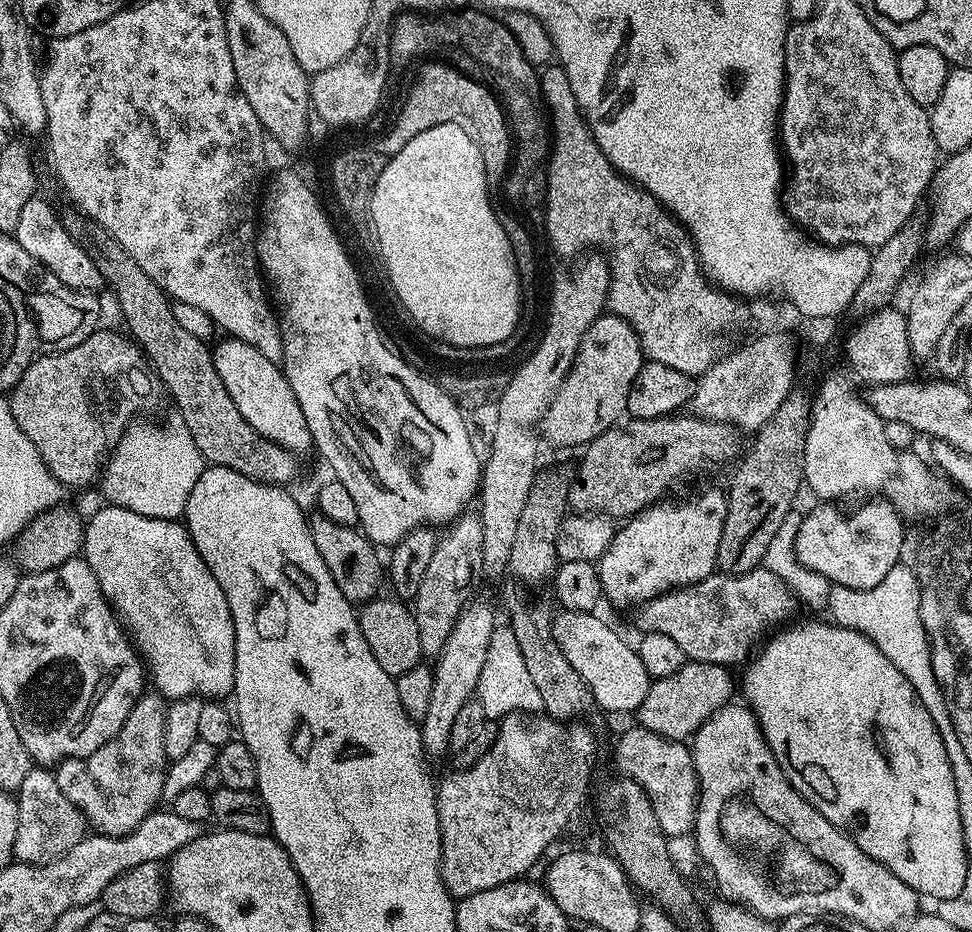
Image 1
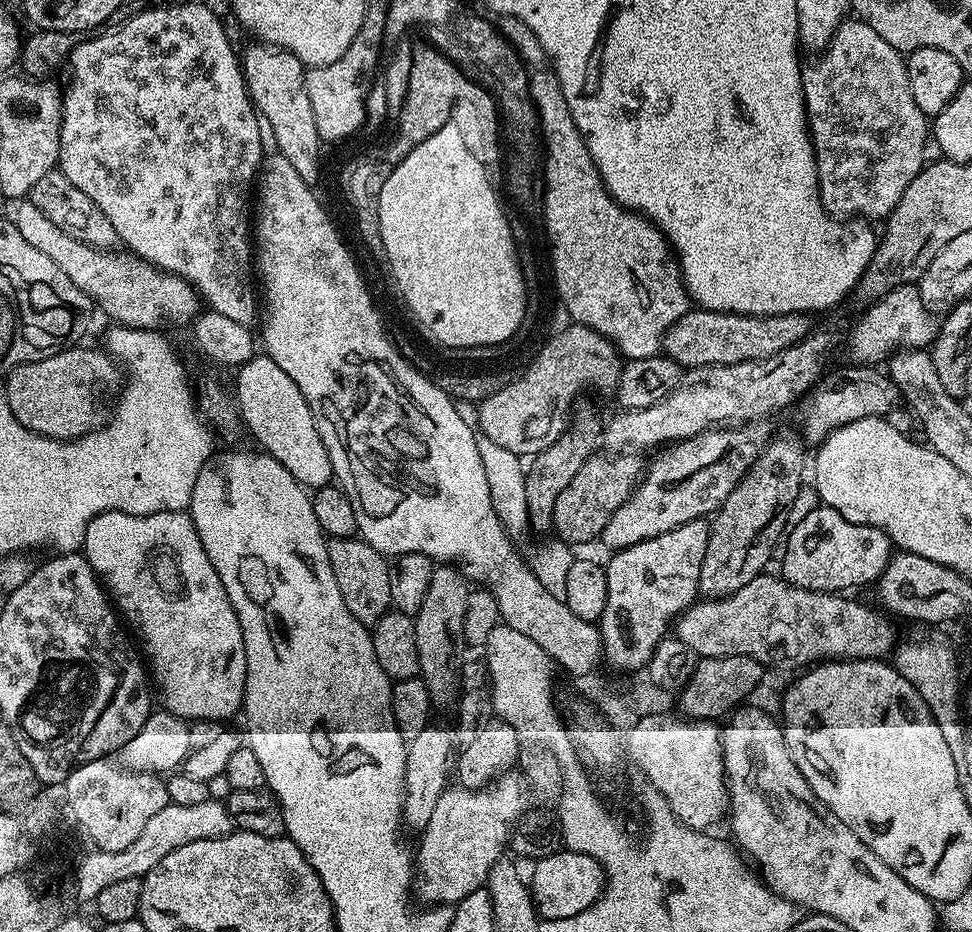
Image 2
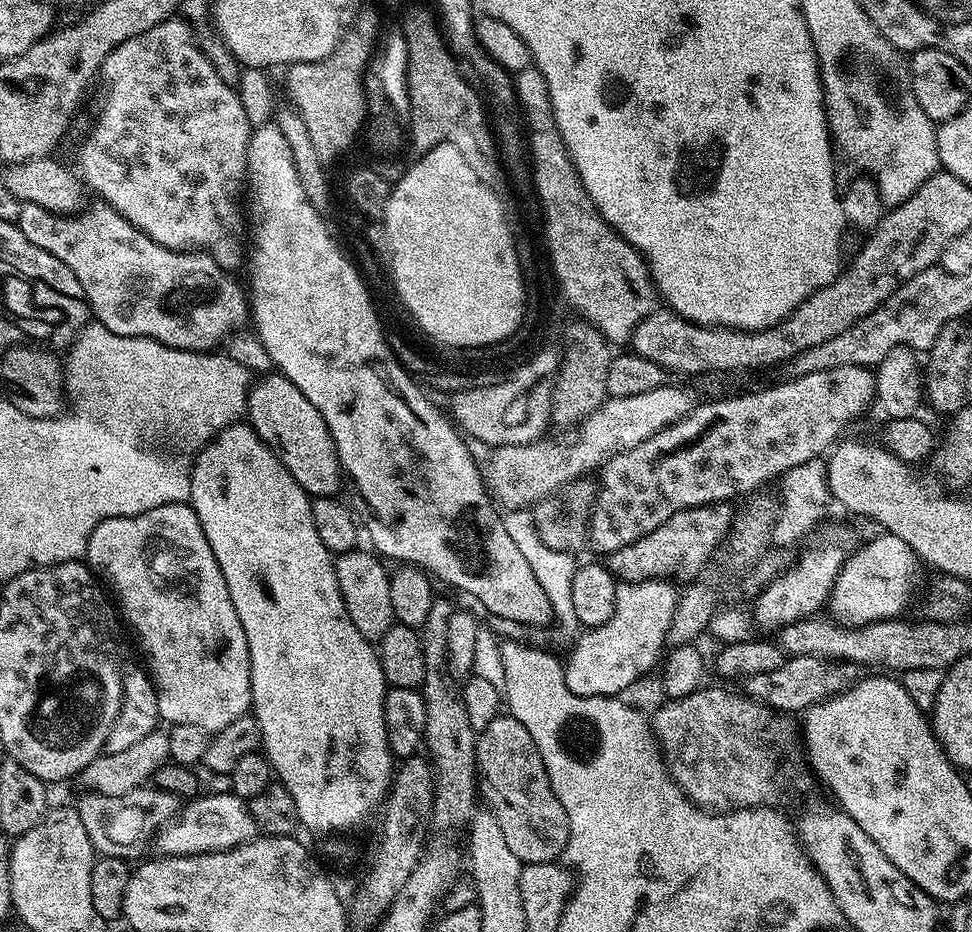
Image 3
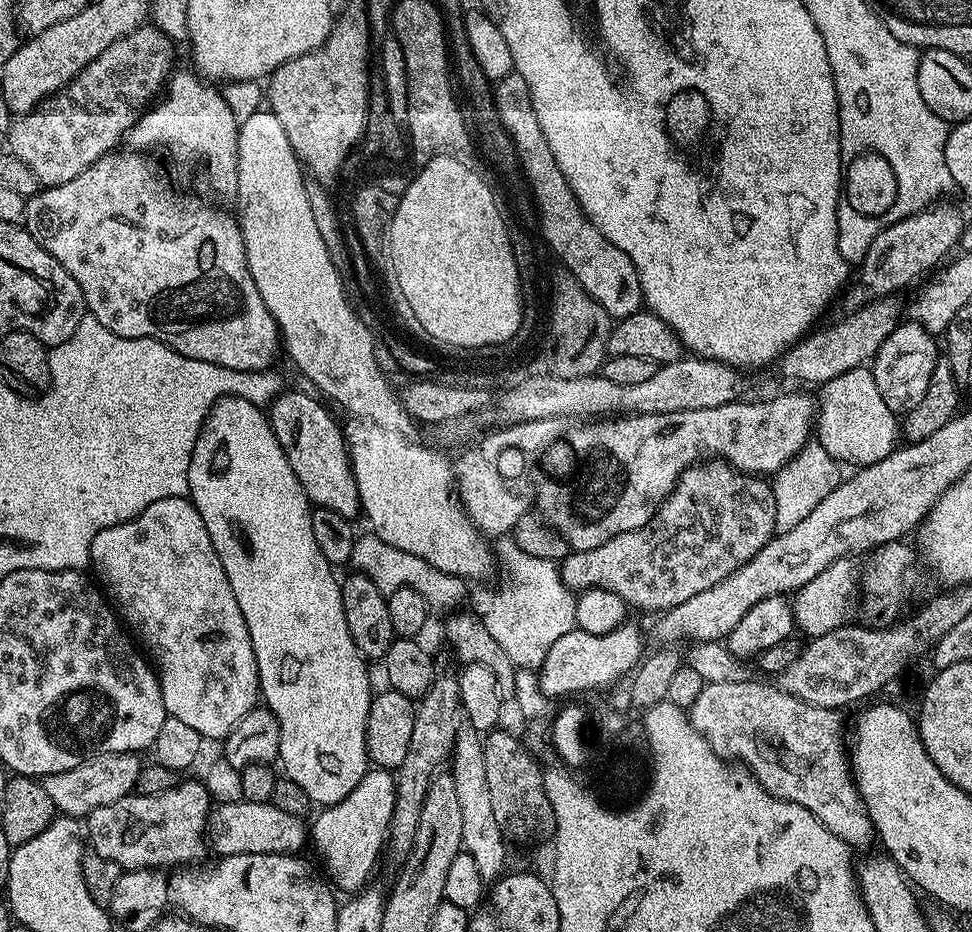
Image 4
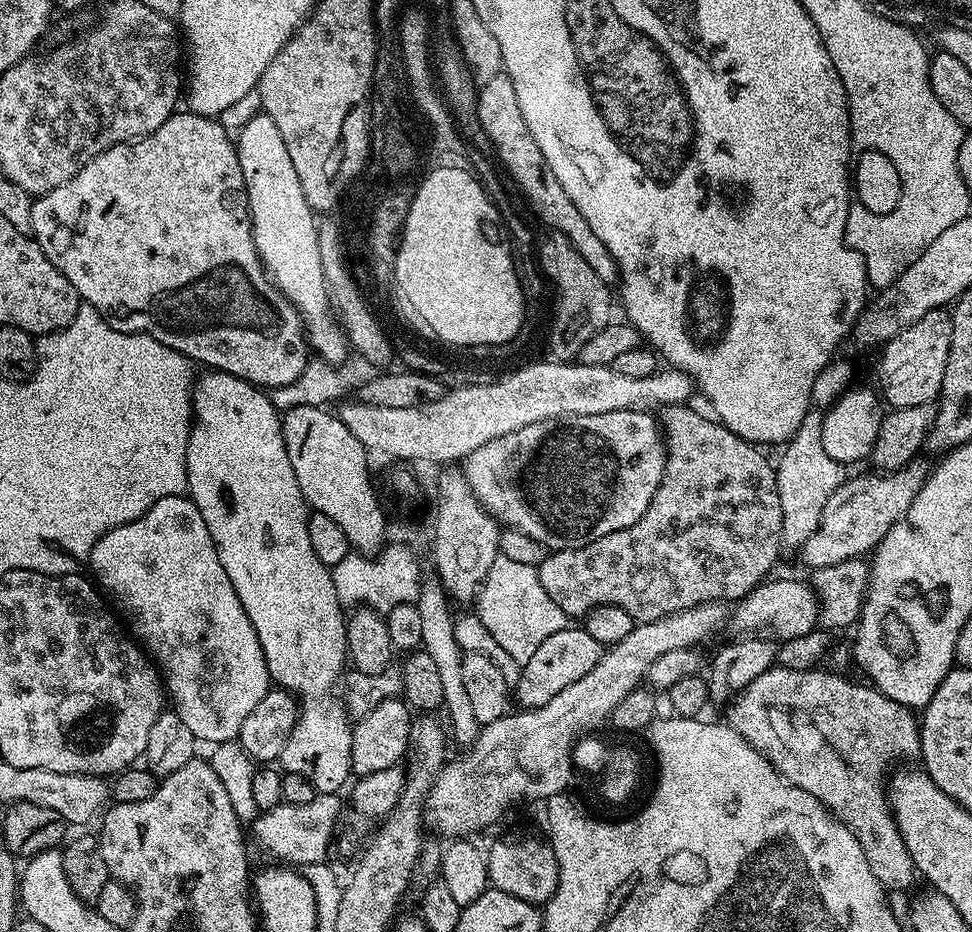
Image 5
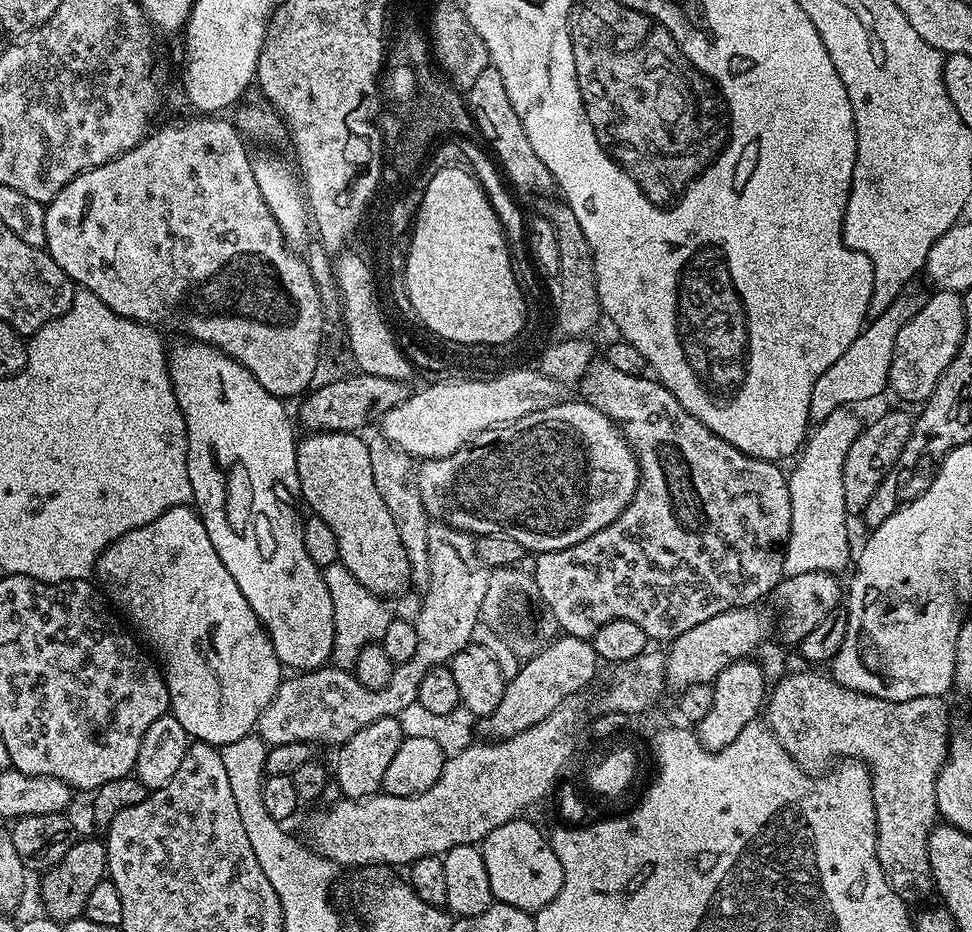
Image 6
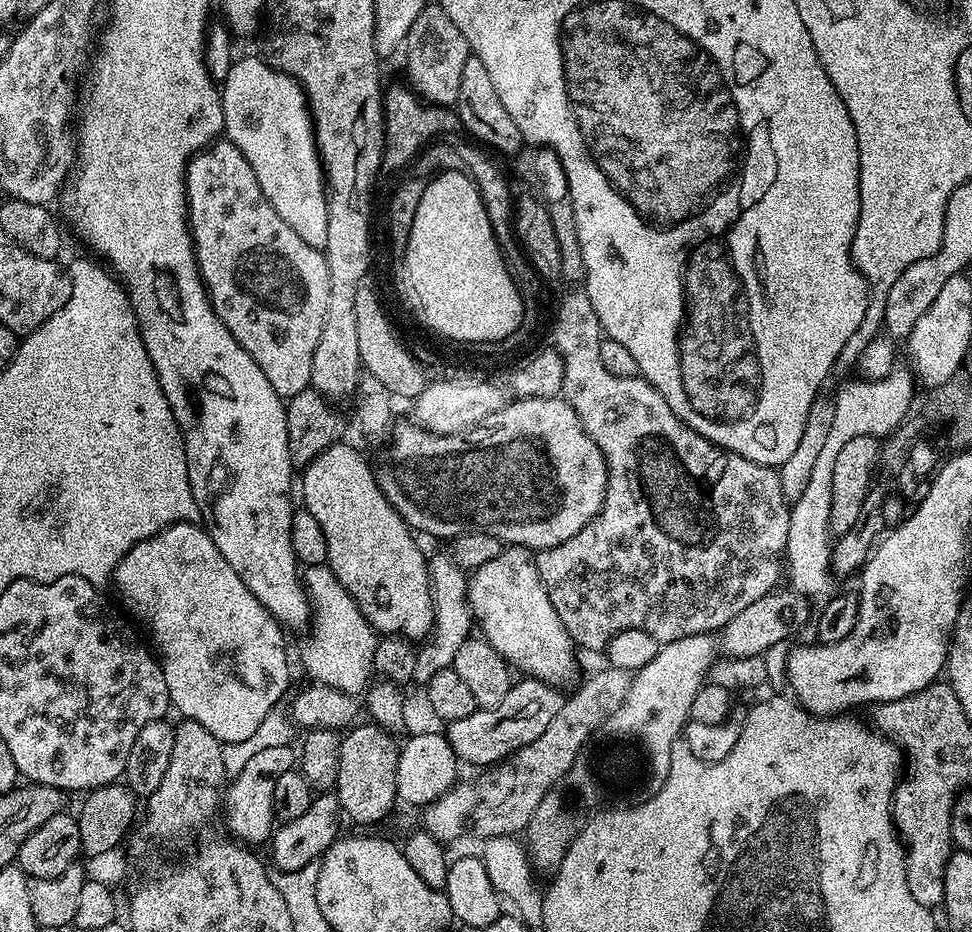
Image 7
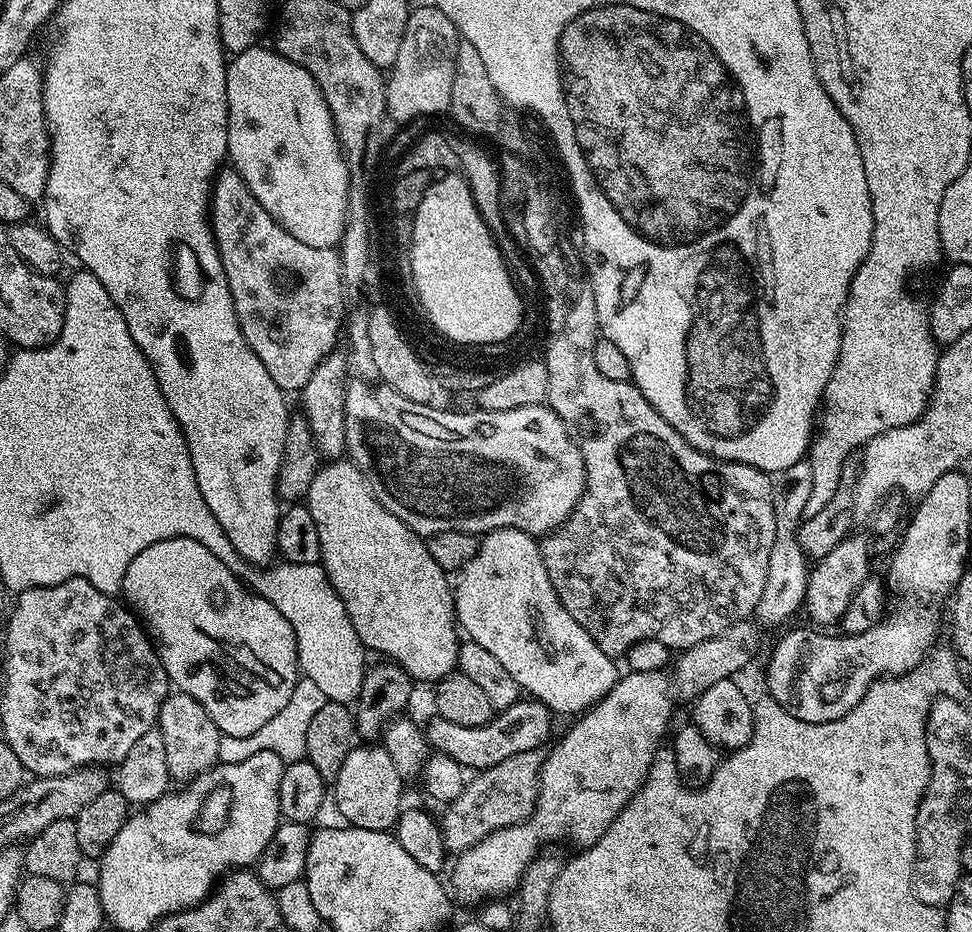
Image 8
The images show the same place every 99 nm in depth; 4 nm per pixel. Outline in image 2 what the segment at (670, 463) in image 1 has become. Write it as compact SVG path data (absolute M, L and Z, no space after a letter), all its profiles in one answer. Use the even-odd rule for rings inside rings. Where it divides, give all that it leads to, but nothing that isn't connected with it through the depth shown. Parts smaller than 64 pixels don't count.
M593 454L589 460L574 474L570 486L562 490L558 502L554 502L554 518L552 519L552 532L558 536L565 545L584 544L603 533L606 522L628 501L628 496L642 479L641 457L636 454Z

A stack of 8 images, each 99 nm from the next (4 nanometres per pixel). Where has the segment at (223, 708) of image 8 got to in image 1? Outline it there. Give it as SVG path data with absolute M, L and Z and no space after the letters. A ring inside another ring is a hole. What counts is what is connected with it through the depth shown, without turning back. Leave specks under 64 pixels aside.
M103 507L98 509L92 517L87 517L84 525L82 558L88 563L90 570L94 570L94 578L98 578L98 586L102 586L102 594L110 601L121 625L126 629L127 635L138 649L143 663L150 669L151 683L152 680L156 683L155 691L168 702L189 698L224 698L224 695L229 695L234 686L234 646L236 645L232 611L226 602L226 594L222 594L222 586L218 586L218 578L214 578L214 574L210 574L206 562L202 562L202 554L198 554L187 527L180 520L146 518L142 514L134 514L134 510L129 508Z

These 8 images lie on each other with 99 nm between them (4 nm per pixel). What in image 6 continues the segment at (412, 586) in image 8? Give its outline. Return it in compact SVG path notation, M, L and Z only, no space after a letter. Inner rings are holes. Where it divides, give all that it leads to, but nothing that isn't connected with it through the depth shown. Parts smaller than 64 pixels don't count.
M314 432L305 437L296 446L302 500L312 507L311 515L322 518L322 522L326 522L326 526L334 530L334 538L338 538L339 563L344 564L346 570L350 570L350 574L354 574L354 578L358 578L358 582L366 586L366 590L381 598L393 598L404 587L409 587L412 571L406 546L402 546L402 538L398 538L398 526L394 526L394 518L390 518L390 510L386 510L386 502L382 502L378 486L374 486L368 440L355 432Z

